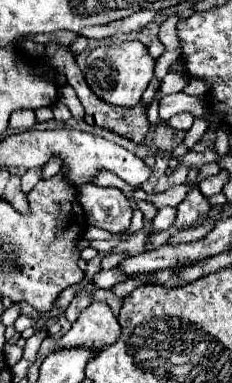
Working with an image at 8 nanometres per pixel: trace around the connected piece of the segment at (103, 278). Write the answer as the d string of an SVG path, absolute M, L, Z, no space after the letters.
M102 270L102 272L98 272L98 274L94 276L92 284L94 284L96 288L108 290L108 288L114 288L114 284L124 282L126 278L128 278L128 276L126 276L124 272L120 272L120 270Z

